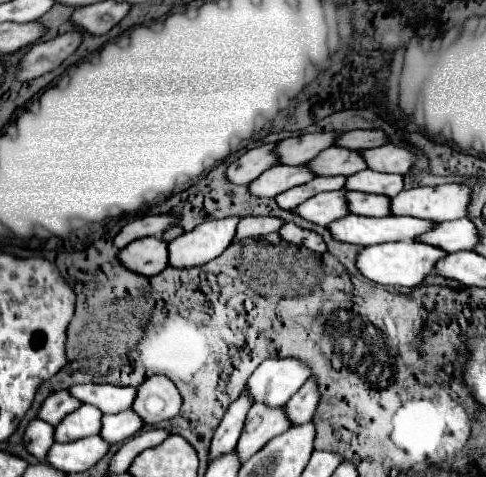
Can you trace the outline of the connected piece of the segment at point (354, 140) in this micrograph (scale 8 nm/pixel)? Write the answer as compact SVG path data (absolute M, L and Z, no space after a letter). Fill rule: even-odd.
M349 130L349 132L341 132L337 136L335 146L349 148L349 150L363 150L363 148L383 146L387 142L389 140L381 130Z

